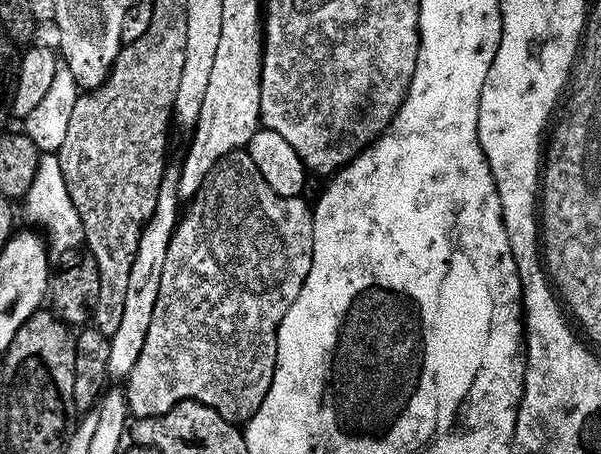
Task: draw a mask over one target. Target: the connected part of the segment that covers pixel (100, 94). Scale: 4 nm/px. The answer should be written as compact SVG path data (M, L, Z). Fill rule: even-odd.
M122 53L117 54L117 59L114 61L109 74L105 77L101 84L97 85L92 91L86 92L86 97L78 96L72 102L71 108L73 110L69 113L69 126L65 129L65 138L61 141L61 151L59 150L59 158L62 169L62 181L65 181L67 191L70 192L71 203L73 204L73 211L78 213L78 218L82 223L84 229L84 244L89 244L88 256L93 259L98 267L99 285L95 294L95 304L91 309L91 319L96 325L96 328L105 333L106 336L113 336L117 329L120 328L120 323L123 315L123 307L126 300L127 285L131 281L132 265L137 258L137 248L141 244L141 230L145 228L148 221L153 218L153 213L157 210L157 196L161 190L161 184L167 172L167 161L161 158L161 137L157 134L157 128L160 127L161 121L166 114L161 109L157 109L157 105L153 105L151 95L147 99L147 93L143 91L133 91L131 87L131 75L133 71L129 71L129 61L125 59Z

